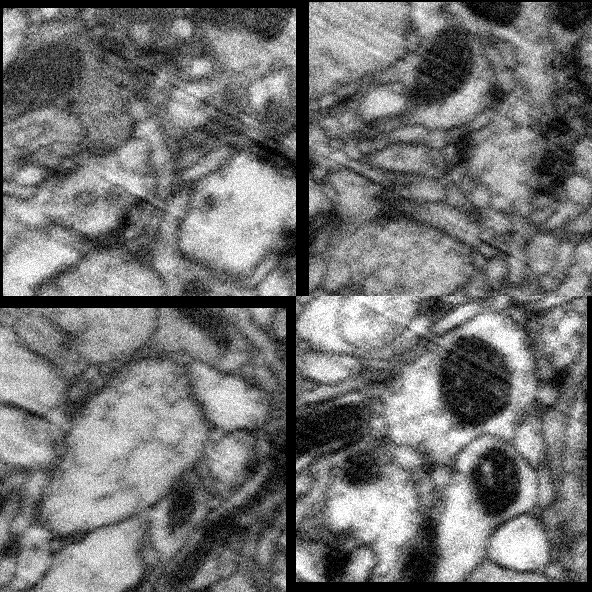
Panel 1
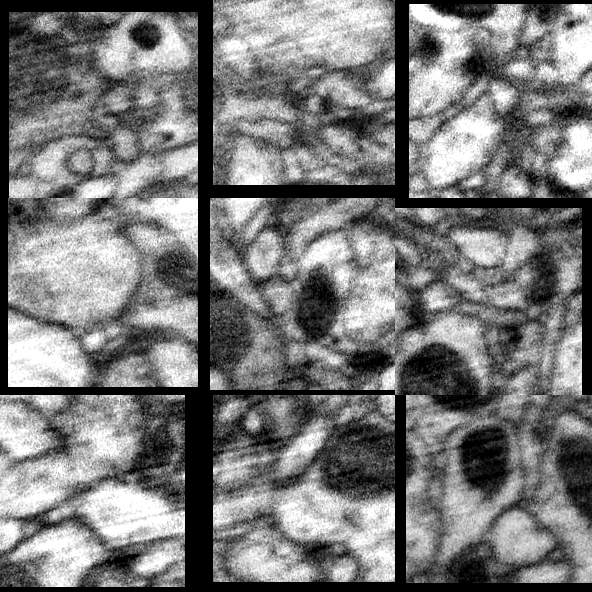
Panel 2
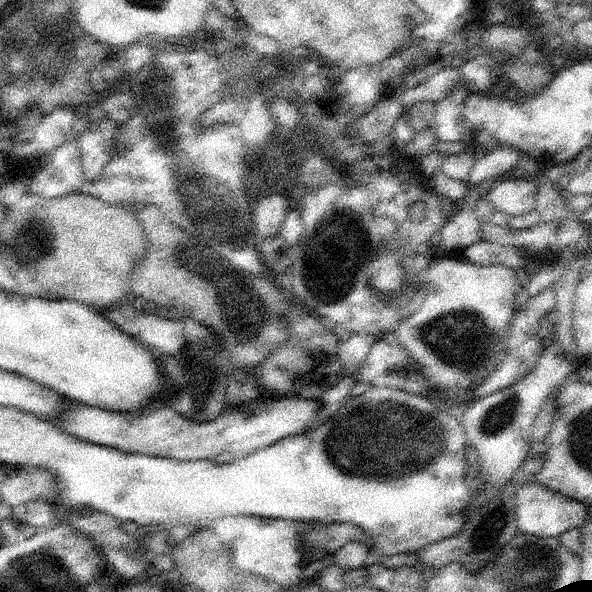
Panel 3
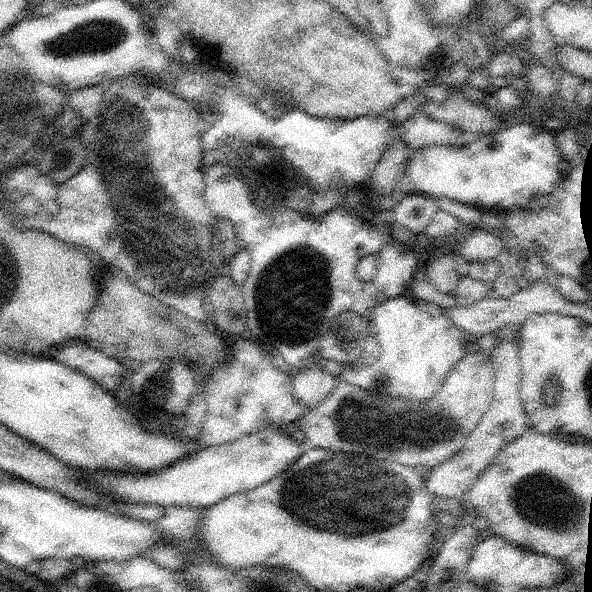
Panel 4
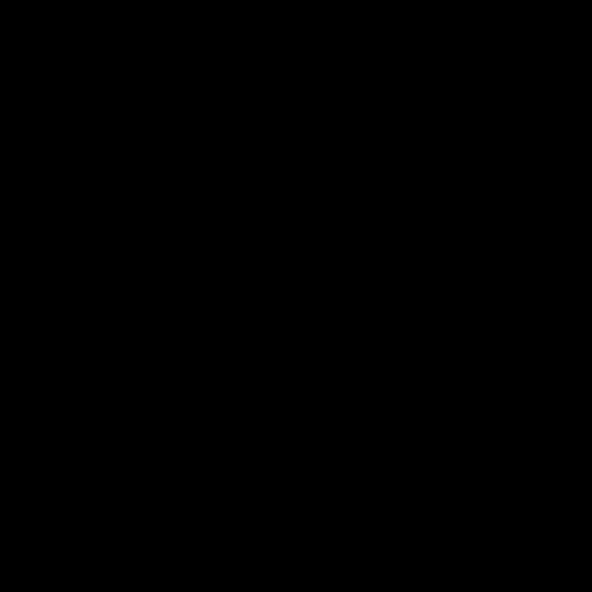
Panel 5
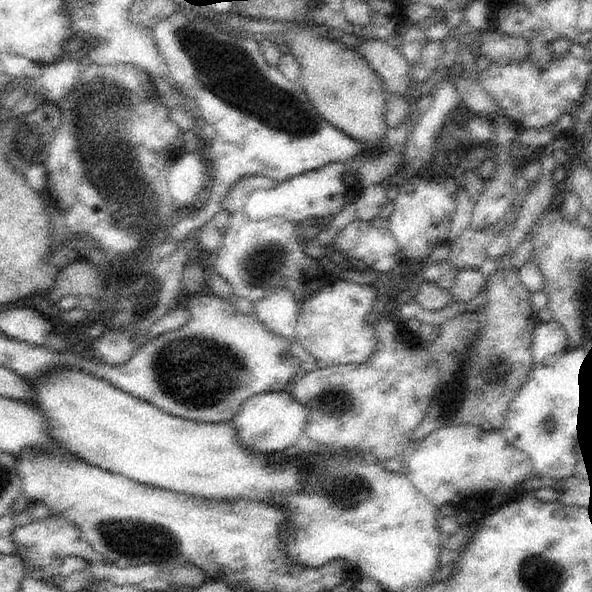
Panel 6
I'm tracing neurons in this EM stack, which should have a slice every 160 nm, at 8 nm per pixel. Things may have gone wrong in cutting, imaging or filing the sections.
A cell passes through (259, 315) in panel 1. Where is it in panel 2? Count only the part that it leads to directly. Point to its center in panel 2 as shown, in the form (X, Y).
(263, 259)

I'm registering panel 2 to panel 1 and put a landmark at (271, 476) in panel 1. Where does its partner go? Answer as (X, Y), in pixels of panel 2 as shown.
(277, 444)

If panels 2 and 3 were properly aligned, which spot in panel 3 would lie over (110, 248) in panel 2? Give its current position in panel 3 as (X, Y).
(126, 227)

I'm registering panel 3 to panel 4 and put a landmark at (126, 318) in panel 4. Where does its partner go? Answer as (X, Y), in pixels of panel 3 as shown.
(167, 275)

